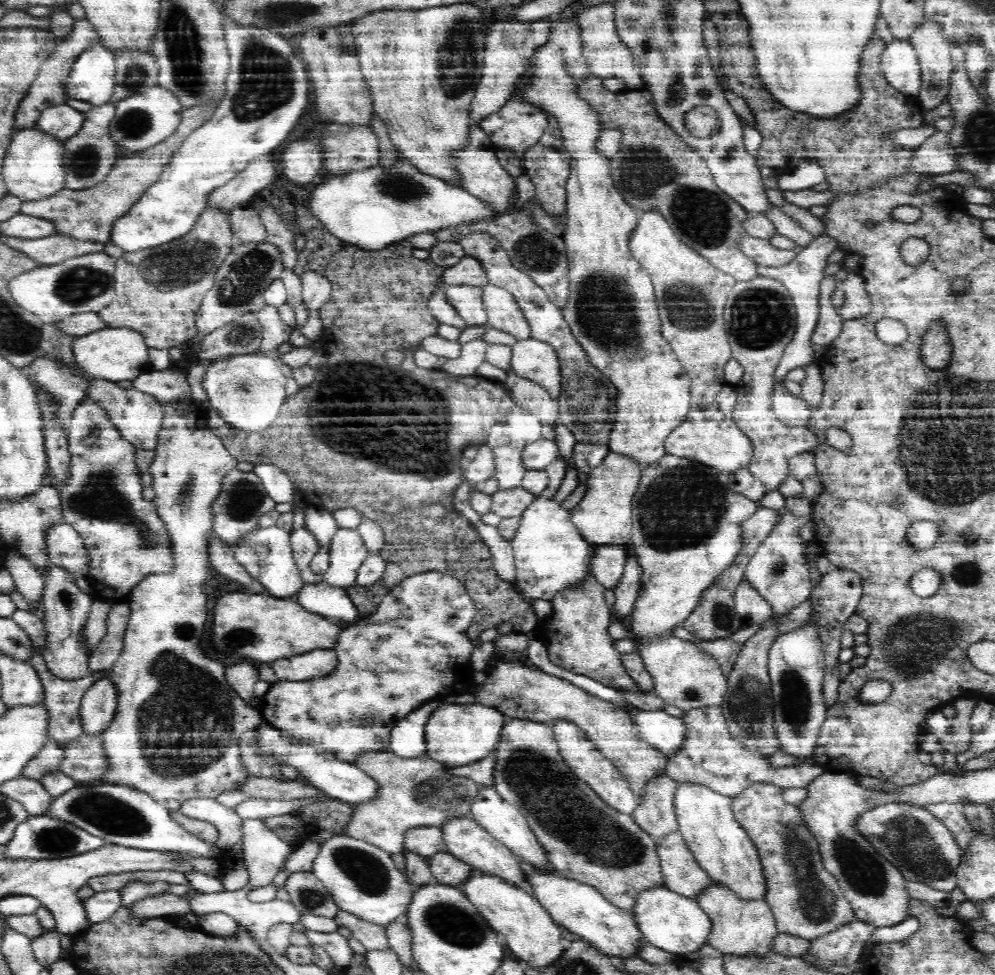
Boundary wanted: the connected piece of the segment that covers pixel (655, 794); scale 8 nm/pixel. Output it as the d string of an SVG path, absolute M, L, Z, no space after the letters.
M666 773L652 778L644 786L644 796L638 798L638 806L631 815L636 825L652 837L666 838L666 834L678 831L674 809L676 781Z

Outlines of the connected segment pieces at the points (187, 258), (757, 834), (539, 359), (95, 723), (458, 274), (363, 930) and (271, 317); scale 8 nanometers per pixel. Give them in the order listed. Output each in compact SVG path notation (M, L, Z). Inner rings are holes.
M206 208L196 226L184 237L176 238L164 245L125 252L116 262L115 299L97 313L108 327L126 327L142 334L146 345L157 350L169 350L183 345L198 333L195 316L203 296L214 286L216 272L225 262L228 254L241 243L233 236L229 224L229 212Z
M754 783L744 792L733 797L731 809L735 820L748 833L758 851L764 876L767 878L765 903L775 914L779 933L805 938L806 941L814 941L819 937L826 937L828 933L832 933L844 925L851 924L855 919L855 912L834 875L824 867L823 858L820 856L819 842L807 828L806 816L799 811L799 805L788 803L787 799L783 797L783 787Z
M528 338L512 346L511 365L508 368L546 389L553 399L561 395L561 368L559 356L546 342Z
M109 671L107 676L101 677L95 682L82 697L82 706L80 706L80 717L82 717L82 729L88 736L99 736L104 733L108 726L114 720L117 710L117 691L116 686L113 685L109 678Z
M464 254L463 258L456 265L446 267L443 275L443 284L462 284L466 286L486 286L488 275L480 261L475 257Z
M339 910L333 919L339 927L348 927L366 950L382 950L389 947L386 931L382 925L360 919L345 910Z
M265 304L254 314L263 326L263 345L260 346L258 352L275 355L275 351L280 345L289 342L293 328L281 319L279 307Z

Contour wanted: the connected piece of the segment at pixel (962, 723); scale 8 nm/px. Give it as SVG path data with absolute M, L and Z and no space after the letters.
M957 699L952 706L957 714L953 718L953 728L940 739L940 745L952 755L963 754L969 750L972 743L972 728L970 727L970 718L978 702L971 699Z

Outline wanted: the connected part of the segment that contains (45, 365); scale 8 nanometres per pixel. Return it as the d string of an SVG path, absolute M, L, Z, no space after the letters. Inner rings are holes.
M43 357L36 360L34 364L23 368L23 372L28 380L34 385L37 391L48 391L52 399L58 401L58 423L68 430L69 420L77 403L88 398L85 388L91 380L90 375L87 380L82 376L77 376L72 368L62 368L52 357Z

